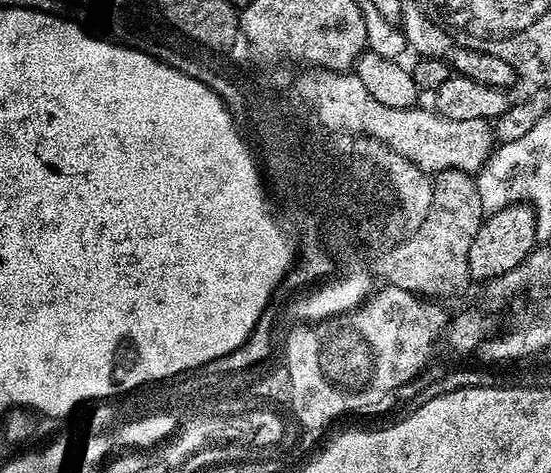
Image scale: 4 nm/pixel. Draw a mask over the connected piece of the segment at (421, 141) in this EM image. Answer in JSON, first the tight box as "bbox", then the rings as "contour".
{"bbox":[346,73,496,174],"contour":[[[349,73],[346,78],[351,84],[349,102],[353,109],[353,116],[347,121],[346,128],[352,135],[375,138],[386,143],[396,153],[402,154],[429,174],[443,170],[474,174],[489,158],[492,146],[495,147],[496,144],[493,125],[489,119],[452,120],[433,109],[420,108],[421,106],[392,108],[376,100],[361,77],[354,74]]]}

